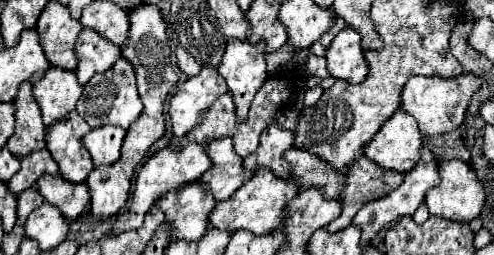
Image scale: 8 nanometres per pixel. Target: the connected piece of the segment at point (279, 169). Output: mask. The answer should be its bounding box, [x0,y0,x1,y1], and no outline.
[244,123,294,177]

